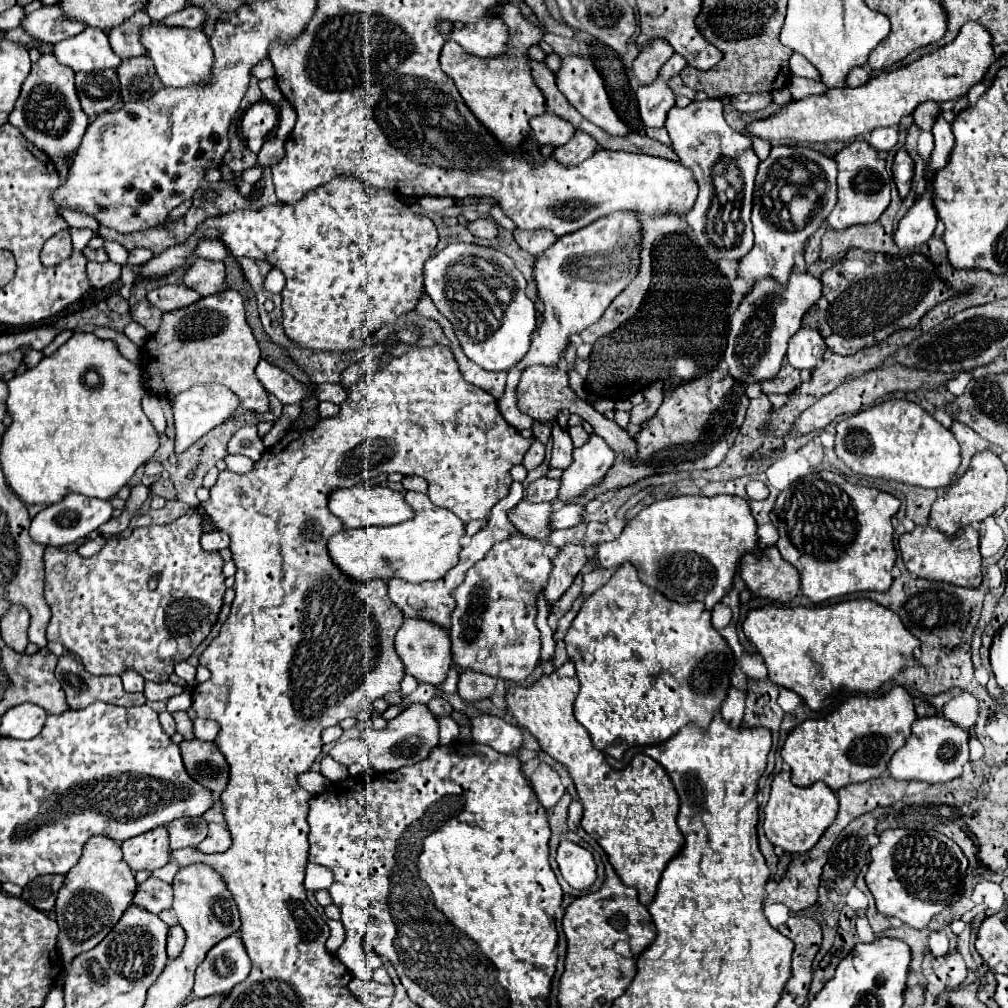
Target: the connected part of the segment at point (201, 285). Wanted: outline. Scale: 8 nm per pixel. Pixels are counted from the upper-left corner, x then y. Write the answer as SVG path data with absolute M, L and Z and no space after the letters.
M196 258L194 264L184 272L184 284L196 290L200 296L214 296L230 288L226 284L224 262L202 260L202 258Z

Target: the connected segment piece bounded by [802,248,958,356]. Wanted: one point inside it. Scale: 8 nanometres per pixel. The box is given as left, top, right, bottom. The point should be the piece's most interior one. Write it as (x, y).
(869, 295)

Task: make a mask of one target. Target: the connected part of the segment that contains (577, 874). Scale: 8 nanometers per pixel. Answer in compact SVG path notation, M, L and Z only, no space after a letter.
M570 840L560 842L556 862L564 880L576 890L586 890L596 880L596 862L592 854Z

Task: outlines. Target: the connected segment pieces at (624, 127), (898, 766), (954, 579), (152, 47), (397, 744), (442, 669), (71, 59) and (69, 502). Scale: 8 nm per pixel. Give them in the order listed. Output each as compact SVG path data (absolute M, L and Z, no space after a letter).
M568 56L562 60L562 68L556 76L558 80L558 88L560 92L570 100L570 104L592 124L600 126L602 130L606 130L610 136L628 136L632 130L630 126L614 112L610 98L606 96L606 88L604 88L604 80L602 76L596 72L596 68L592 66L590 58L580 58L580 56Z
M942 716L918 718L912 728L912 738L908 738L906 744L890 758L890 776L896 780L922 780L928 784L958 778L968 762L968 740L970 734L966 730Z
M916 526L912 532L900 538L898 548L908 572L916 574L918 578L948 582L964 588L978 588L982 584L982 556L978 550L978 530L972 526L966 526L954 536L946 536L944 532L932 526Z
M150 22L148 26L142 26L140 30L140 42L148 50L148 56L154 62L154 70L164 86L190 86L194 82L210 78L212 68L212 54L208 38L202 30L190 30L190 28L178 28L178 26L166 26L160 22Z
M412 704L394 720L388 720L384 730L364 729L360 738L368 746L368 756L376 773L394 772L402 766L412 766L424 760L434 746L438 746L438 720L430 714L426 704Z
M404 620L402 628L396 634L396 652L404 662L404 668L418 682L440 686L446 680L452 654L450 654L450 638L442 628L434 628L434 624L426 624L426 620Z
M86 28L86 30L80 32L78 36L66 38L66 40L62 40L62 42L58 42L58 44L54 46L54 56L58 58L60 64L70 66L74 72L80 72L80 70L92 72L92 70L104 70L104 68L112 68L112 70L114 70L114 68L118 68L118 64L122 62L122 60L114 54L114 50L110 48L108 36L106 36L100 28Z
M70 494L70 496L66 496L66 500L62 500L62 504L52 504L46 510L42 510L40 514L36 514L36 518L32 520L32 526L30 526L30 536L34 542L40 542L44 546L72 544L72 542L88 536L90 532L98 530L104 522L108 522L112 518L112 510L114 508L108 500L86 498L82 494Z

